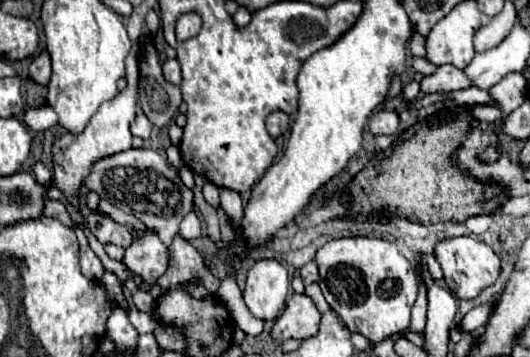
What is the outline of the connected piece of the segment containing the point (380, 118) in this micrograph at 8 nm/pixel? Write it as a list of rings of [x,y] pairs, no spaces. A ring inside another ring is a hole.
[[[380,110],[380,112],[372,114],[368,120],[368,128],[374,136],[376,134],[394,136],[394,134],[398,134],[398,126],[400,126],[400,118],[392,110]]]

